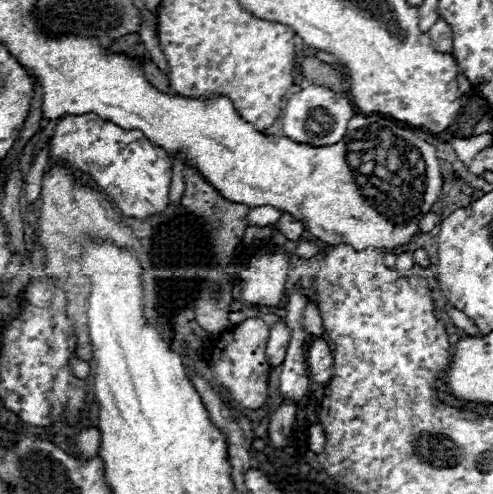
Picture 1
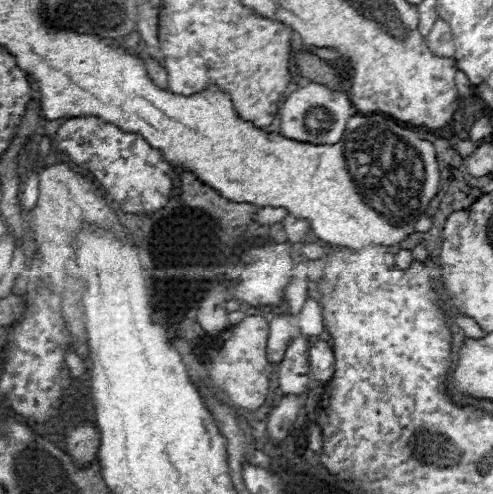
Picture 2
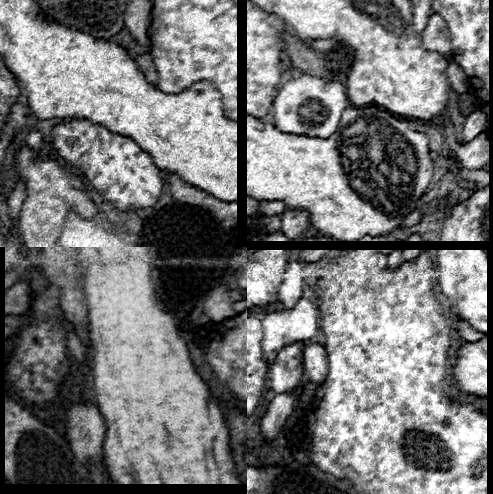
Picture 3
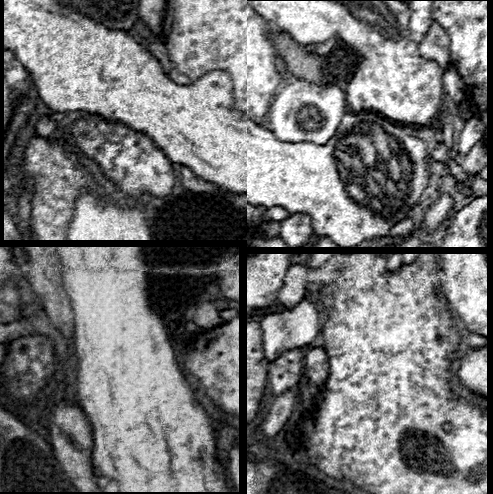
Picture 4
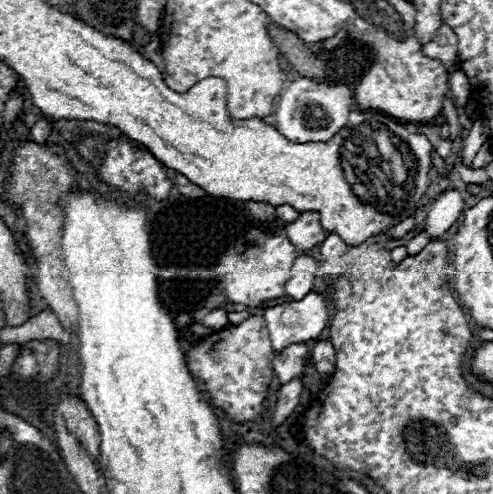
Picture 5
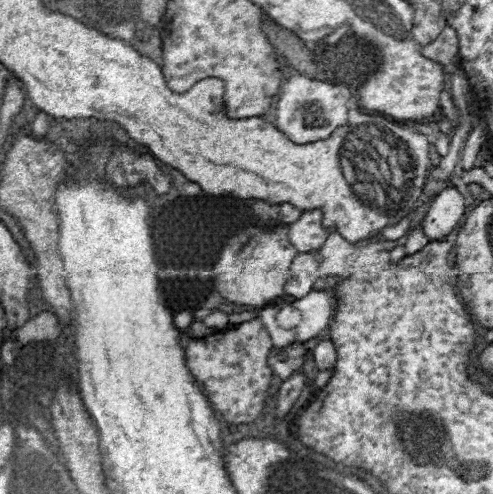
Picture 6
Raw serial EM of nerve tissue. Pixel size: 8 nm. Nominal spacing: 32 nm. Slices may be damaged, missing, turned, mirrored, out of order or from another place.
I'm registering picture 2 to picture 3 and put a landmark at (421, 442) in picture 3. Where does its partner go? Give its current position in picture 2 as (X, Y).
(428, 440)

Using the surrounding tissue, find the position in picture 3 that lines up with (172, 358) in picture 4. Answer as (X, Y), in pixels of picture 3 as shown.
(185, 350)

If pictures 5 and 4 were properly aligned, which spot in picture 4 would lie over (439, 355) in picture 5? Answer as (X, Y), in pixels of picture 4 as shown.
(433, 361)

